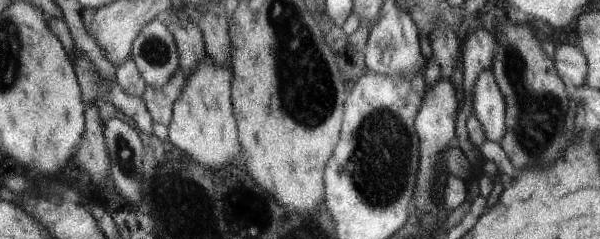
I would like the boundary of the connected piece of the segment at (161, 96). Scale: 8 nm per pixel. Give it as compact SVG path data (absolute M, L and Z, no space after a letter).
M178 66L175 74L163 87L145 86L141 97L154 122L169 126L172 119L173 104L181 96L185 80L185 72Z

